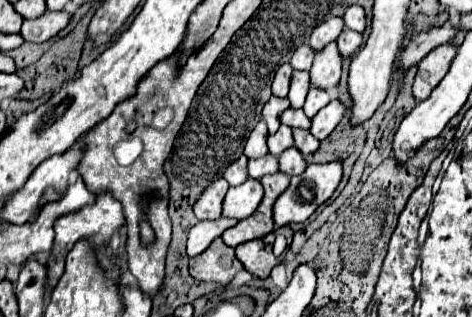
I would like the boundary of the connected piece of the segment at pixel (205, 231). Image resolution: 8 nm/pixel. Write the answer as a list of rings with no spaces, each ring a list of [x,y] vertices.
[[[219,217],[213,221],[199,221],[191,231],[189,231],[189,239],[187,239],[187,255],[195,257],[199,253],[203,253],[215,237],[223,235],[225,229],[233,227],[237,223],[237,219],[227,219],[227,217]]]

